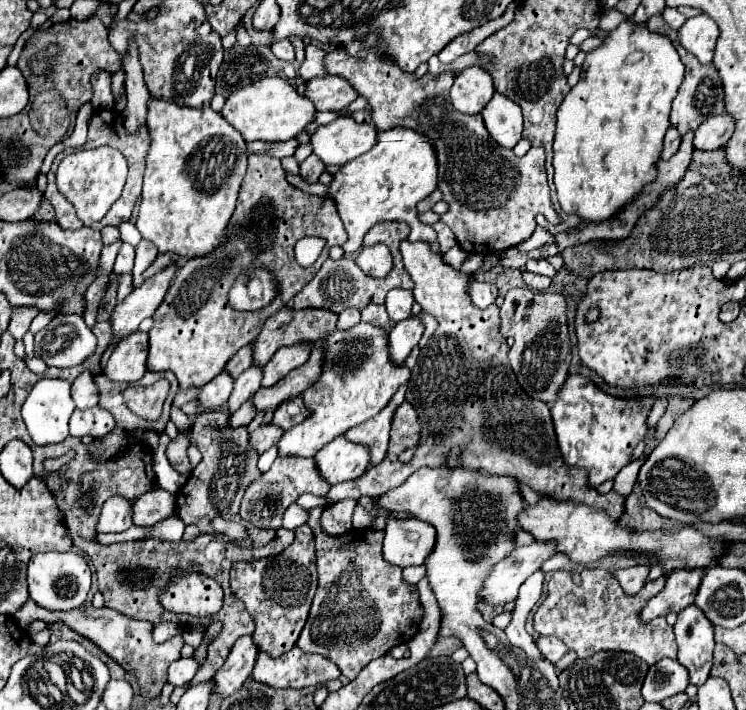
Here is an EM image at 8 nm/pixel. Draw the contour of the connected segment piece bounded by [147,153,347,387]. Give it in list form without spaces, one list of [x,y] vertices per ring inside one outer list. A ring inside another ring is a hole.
[[[253,153],[249,155],[249,167],[247,167],[247,175],[245,175],[241,189],[239,189],[237,209],[235,209],[227,229],[229,229],[229,235],[221,245],[217,245],[207,255],[189,259],[177,271],[175,281],[169,287],[163,303],[153,313],[155,323],[153,323],[153,329],[149,331],[147,369],[149,371],[167,371],[167,369],[173,371],[177,375],[181,387],[189,387],[189,385],[201,387],[201,385],[209,383],[215,377],[215,373],[221,373],[225,369],[227,361],[243,345],[249,345],[257,339],[257,335],[261,333],[261,327],[267,321],[267,317],[273,315],[283,305],[287,305],[315,277],[315,273],[321,269],[323,261],[329,257],[329,249],[335,247],[335,245],[343,245],[347,241],[347,231],[345,231],[343,221],[337,213],[337,207],[331,199],[311,195],[311,193],[305,193],[305,191],[293,187],[287,181],[287,175],[279,165],[279,159],[273,159],[273,157],[267,157],[267,155],[253,155]],[[305,235],[319,235],[319,237],[327,239],[327,245],[325,245],[321,257],[317,259],[315,265],[311,265],[307,269],[297,265],[297,263],[291,263],[291,251],[293,251],[297,239],[301,239]],[[255,267],[263,267],[269,273],[273,273],[273,281],[277,281],[279,293],[269,305],[265,305],[257,311],[235,311],[229,305],[229,289],[233,287],[233,283],[237,281],[237,277],[241,273],[247,273],[247,269],[251,271]]]

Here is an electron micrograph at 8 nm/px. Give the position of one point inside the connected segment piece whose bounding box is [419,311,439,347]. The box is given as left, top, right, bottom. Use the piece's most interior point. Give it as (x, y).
(430, 322)

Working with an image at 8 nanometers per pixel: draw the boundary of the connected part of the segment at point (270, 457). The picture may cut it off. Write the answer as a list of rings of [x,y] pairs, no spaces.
[[[271,447],[271,449],[267,449],[267,451],[265,451],[265,453],[259,457],[259,463],[257,463],[257,467],[259,467],[259,469],[265,473],[265,471],[271,467],[271,463],[277,459],[277,455],[279,455],[279,453],[277,453],[277,447]]]

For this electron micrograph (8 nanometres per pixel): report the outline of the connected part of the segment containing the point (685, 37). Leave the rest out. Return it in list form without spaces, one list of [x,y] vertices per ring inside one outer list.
[[[707,15],[691,17],[683,23],[683,27],[677,31],[681,45],[693,53],[701,63],[711,63],[715,43],[719,37],[717,23],[709,19]]]

